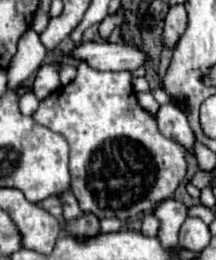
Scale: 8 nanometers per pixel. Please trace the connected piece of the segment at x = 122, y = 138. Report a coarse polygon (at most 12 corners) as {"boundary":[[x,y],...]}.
{"boundary":[[79,62],[33,118],[67,138],[83,212],[129,220],[173,196],[185,148],[129,72]]}

